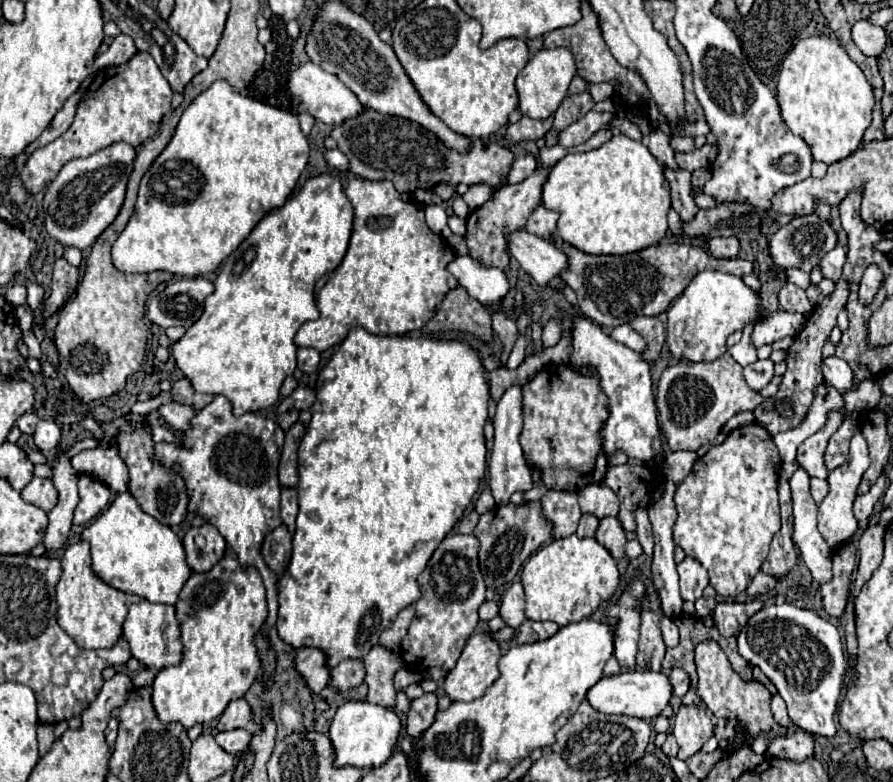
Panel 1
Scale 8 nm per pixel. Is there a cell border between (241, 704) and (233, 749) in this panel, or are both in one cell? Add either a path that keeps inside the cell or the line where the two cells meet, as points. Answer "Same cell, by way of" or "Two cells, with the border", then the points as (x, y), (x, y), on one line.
Two cells, with the border (217, 731), (224, 732), (229, 730), (238, 730), (241, 728), (249, 728)

